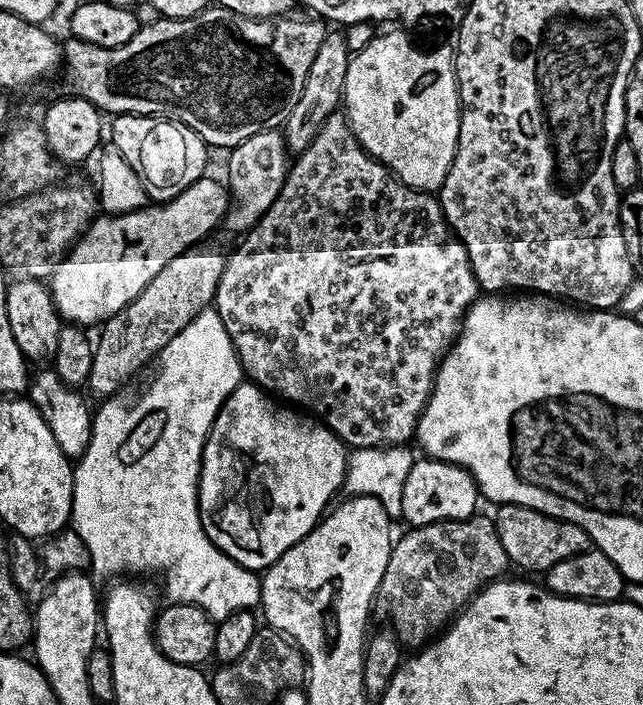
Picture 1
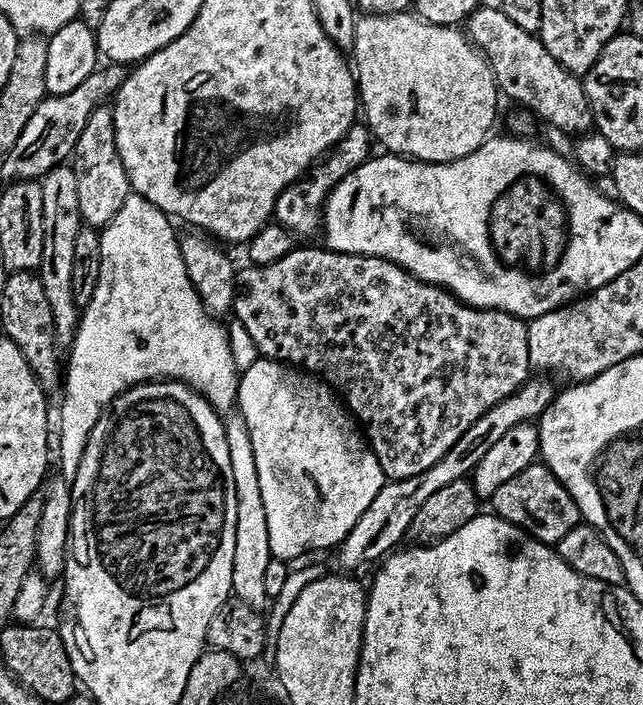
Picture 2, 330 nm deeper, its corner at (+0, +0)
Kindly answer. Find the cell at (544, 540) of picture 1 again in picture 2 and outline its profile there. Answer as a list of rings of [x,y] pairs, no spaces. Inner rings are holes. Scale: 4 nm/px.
[[[533,462],[526,466],[526,470],[518,470],[514,478],[502,482],[502,486],[498,486],[498,490],[494,490],[490,497],[490,504],[495,515],[549,546],[554,546],[582,520],[578,506],[574,498],[570,498],[566,486],[556,480],[556,475],[543,462]]]

